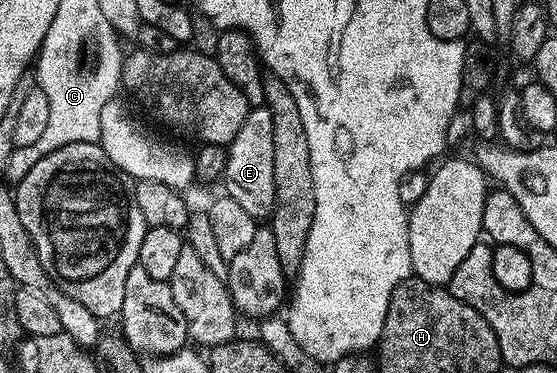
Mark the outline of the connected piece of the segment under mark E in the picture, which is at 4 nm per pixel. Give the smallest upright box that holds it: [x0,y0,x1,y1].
[223,107,275,219]

